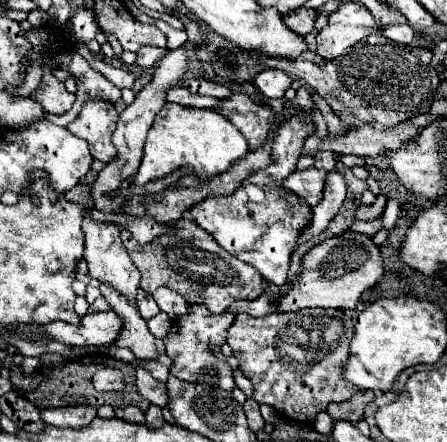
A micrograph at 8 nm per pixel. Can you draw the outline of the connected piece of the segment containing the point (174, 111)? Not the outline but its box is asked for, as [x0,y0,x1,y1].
[133,103,249,187]

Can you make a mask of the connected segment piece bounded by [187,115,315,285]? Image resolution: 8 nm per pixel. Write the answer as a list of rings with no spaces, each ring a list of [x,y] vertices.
[[[289,117],[275,135],[275,161],[267,169],[261,169],[259,173],[243,181],[241,189],[237,189],[233,195],[211,195],[187,211],[187,217],[195,221],[201,229],[205,229],[231,255],[251,251],[251,265],[261,273],[263,279],[275,285],[287,283],[289,259],[299,237],[299,229],[303,229],[311,217],[311,207],[307,205],[307,201],[301,201],[299,195],[287,191],[283,187],[283,181],[295,171],[303,141],[313,131],[313,117]]]

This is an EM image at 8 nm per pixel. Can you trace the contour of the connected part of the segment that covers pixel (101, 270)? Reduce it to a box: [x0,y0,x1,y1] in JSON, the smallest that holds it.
[83,217,141,303]

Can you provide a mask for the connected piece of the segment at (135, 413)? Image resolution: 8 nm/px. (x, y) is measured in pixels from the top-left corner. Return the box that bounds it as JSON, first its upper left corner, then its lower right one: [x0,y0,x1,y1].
[115,407,145,423]

